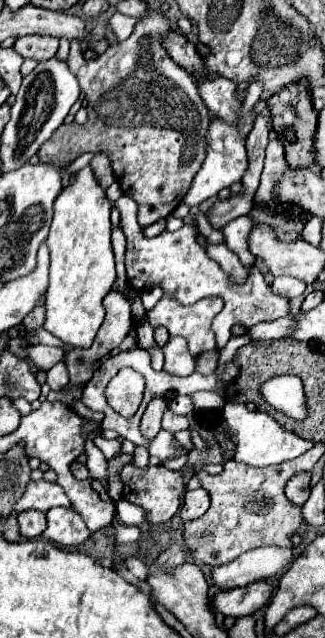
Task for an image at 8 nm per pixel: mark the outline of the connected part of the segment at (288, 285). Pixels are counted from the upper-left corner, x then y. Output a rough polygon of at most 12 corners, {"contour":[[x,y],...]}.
{"contour":[[285,275],[275,277],[271,287],[287,299],[303,295],[307,285]]}

